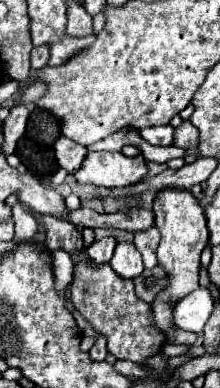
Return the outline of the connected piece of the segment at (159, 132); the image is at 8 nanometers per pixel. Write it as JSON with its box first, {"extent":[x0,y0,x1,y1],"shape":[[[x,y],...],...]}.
{"extent":[140,125,174,145],"shape":[[[162,125],[162,127],[146,127],[140,129],[140,137],[146,139],[150,145],[172,145],[174,143],[174,127]]]}

